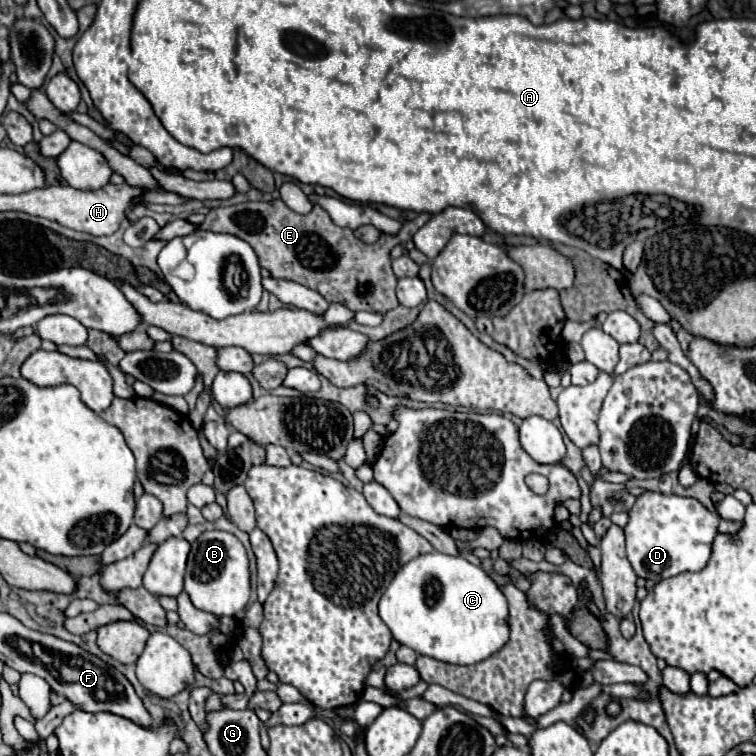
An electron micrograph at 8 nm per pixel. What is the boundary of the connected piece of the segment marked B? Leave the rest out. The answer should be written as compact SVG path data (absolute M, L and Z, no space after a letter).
M220 530L204 532L200 538L196 538L188 554L184 592L190 596L192 604L200 610L212 612L216 616L240 614L250 598L248 556L242 542L234 534Z

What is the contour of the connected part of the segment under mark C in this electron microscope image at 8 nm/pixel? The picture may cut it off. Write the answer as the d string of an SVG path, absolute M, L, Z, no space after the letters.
M442 552L422 554L410 560L394 576L384 592L380 604L380 618L390 628L394 640L418 654L452 664L476 664L508 642L508 602L496 582L480 568L462 556L448 556Z

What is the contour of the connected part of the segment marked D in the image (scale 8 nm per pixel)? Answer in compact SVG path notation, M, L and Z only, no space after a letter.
M644 492L636 498L628 514L630 522L624 528L626 556L638 576L660 582L682 572L698 572L710 560L712 540L720 518L706 510L698 500L676 494L664 496L658 492Z

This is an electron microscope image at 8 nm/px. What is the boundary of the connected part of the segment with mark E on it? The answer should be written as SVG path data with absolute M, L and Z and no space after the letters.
M270 200L270 202L242 202L242 204L234 204L234 206L212 208L206 214L206 220L200 224L200 228L202 230L212 230L212 232L228 232L228 234L234 234L234 236L246 240L254 248L262 268L266 268L270 272L284 272L284 278L296 280L296 282L316 290L328 302L344 304L354 312L368 310L368 312L386 314L388 310L398 306L398 298L396 298L398 278L396 278L396 274L392 272L392 266L390 266L390 250L396 244L408 242L428 220L430 220L430 214L418 214L414 220L406 222L396 236L382 234L376 244L364 244L362 240L358 240L352 234L350 228L336 226L330 220L328 212L324 212L324 208L320 208L320 206L314 206L314 210L310 214L300 216L294 210L290 210L282 200Z

